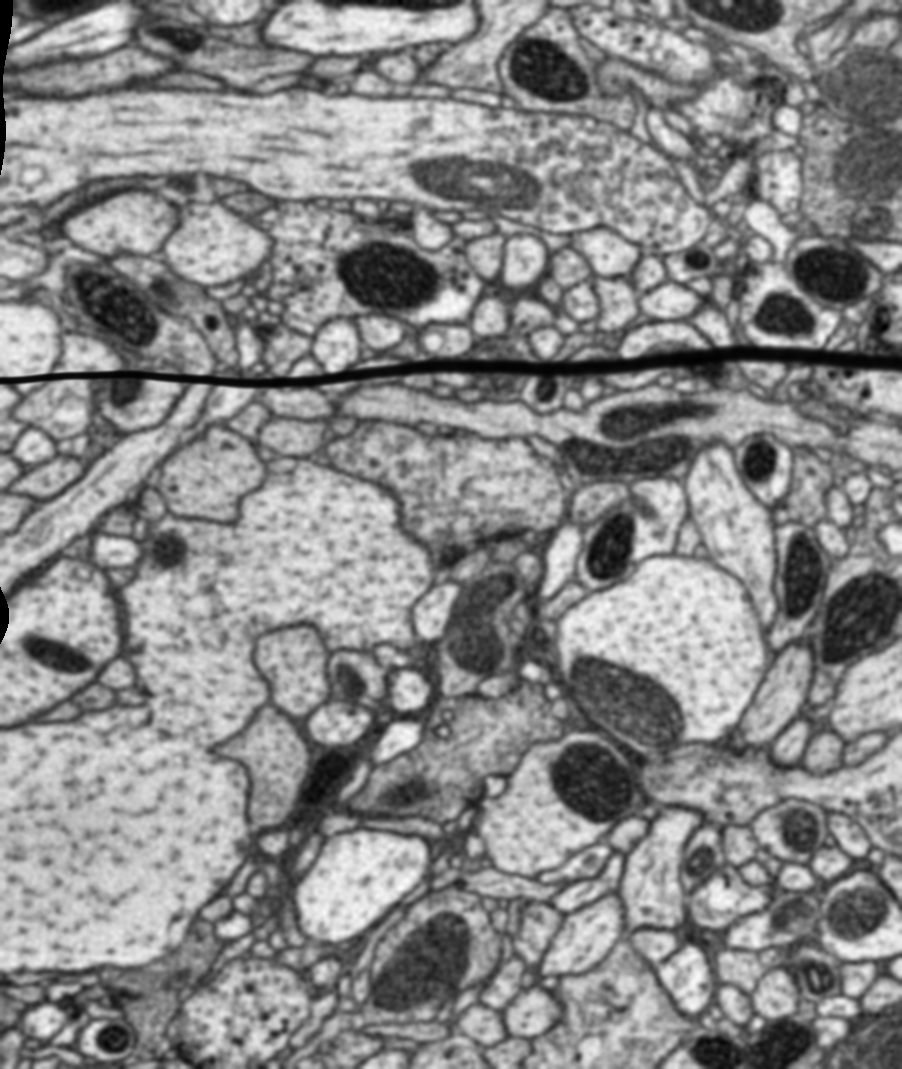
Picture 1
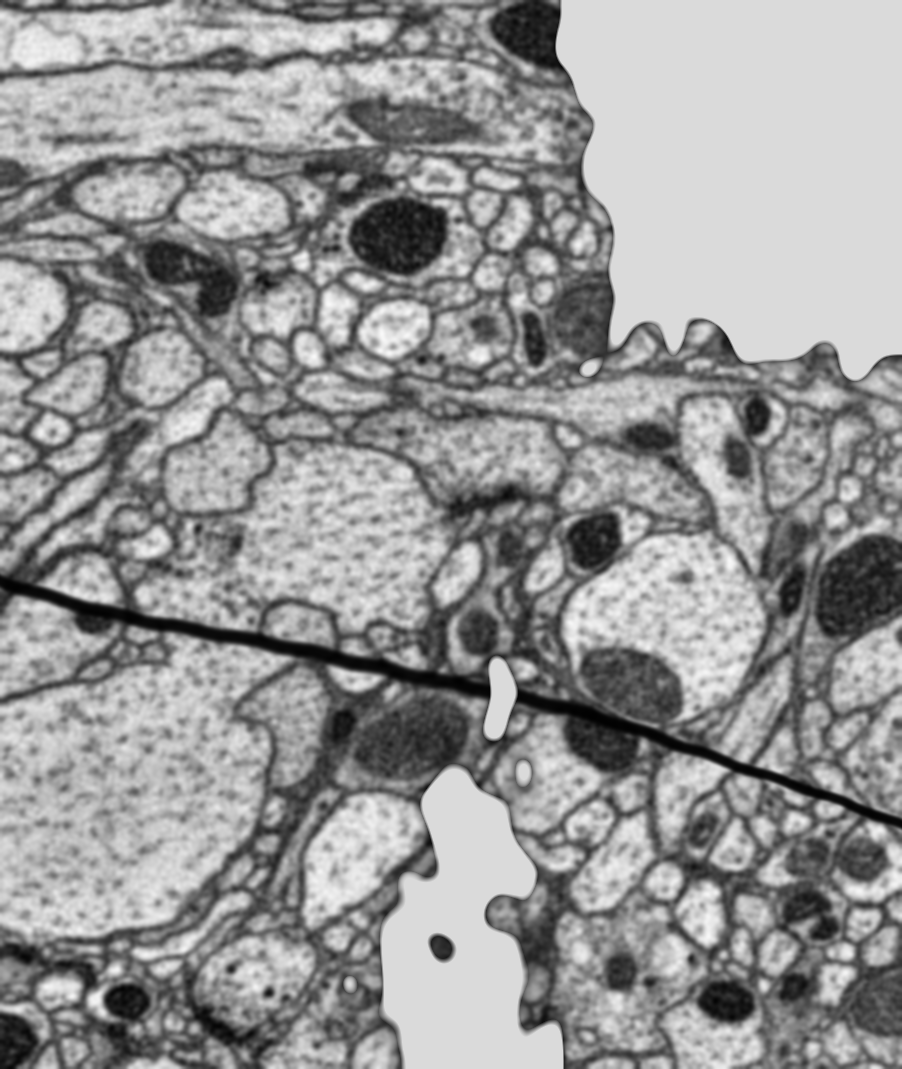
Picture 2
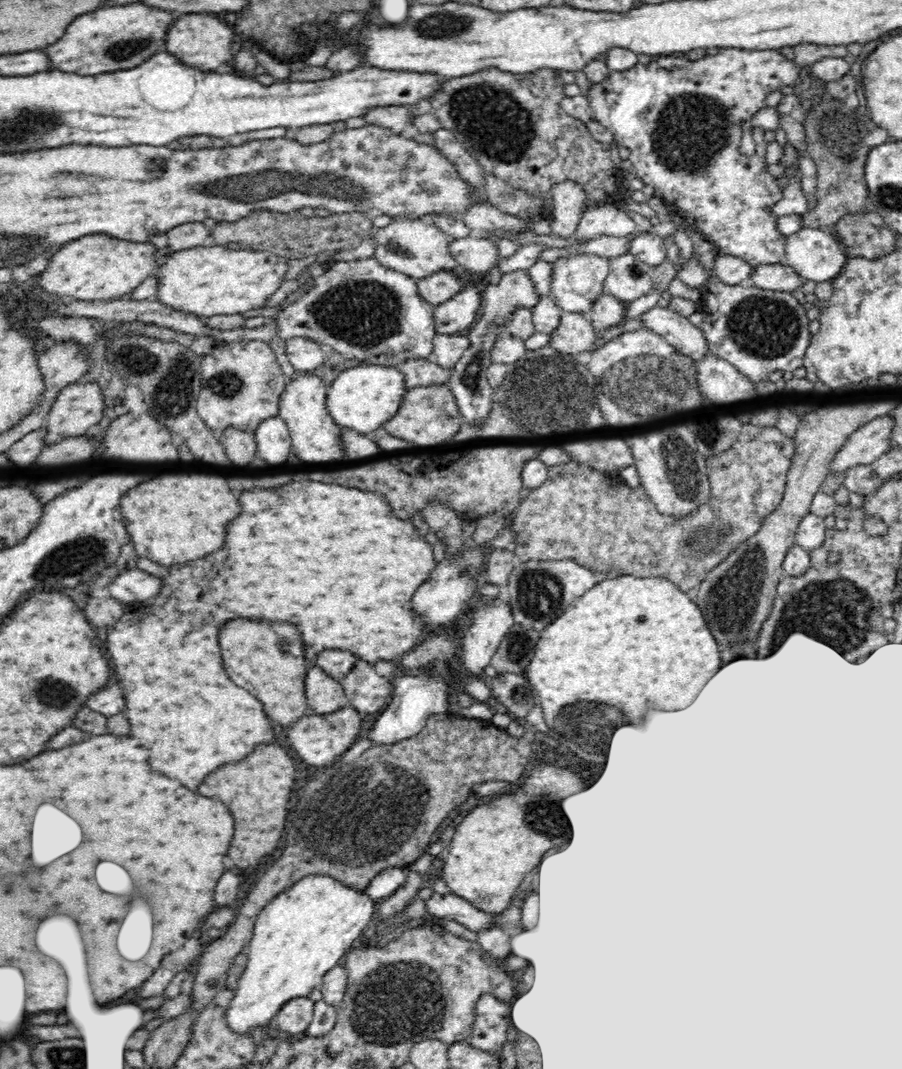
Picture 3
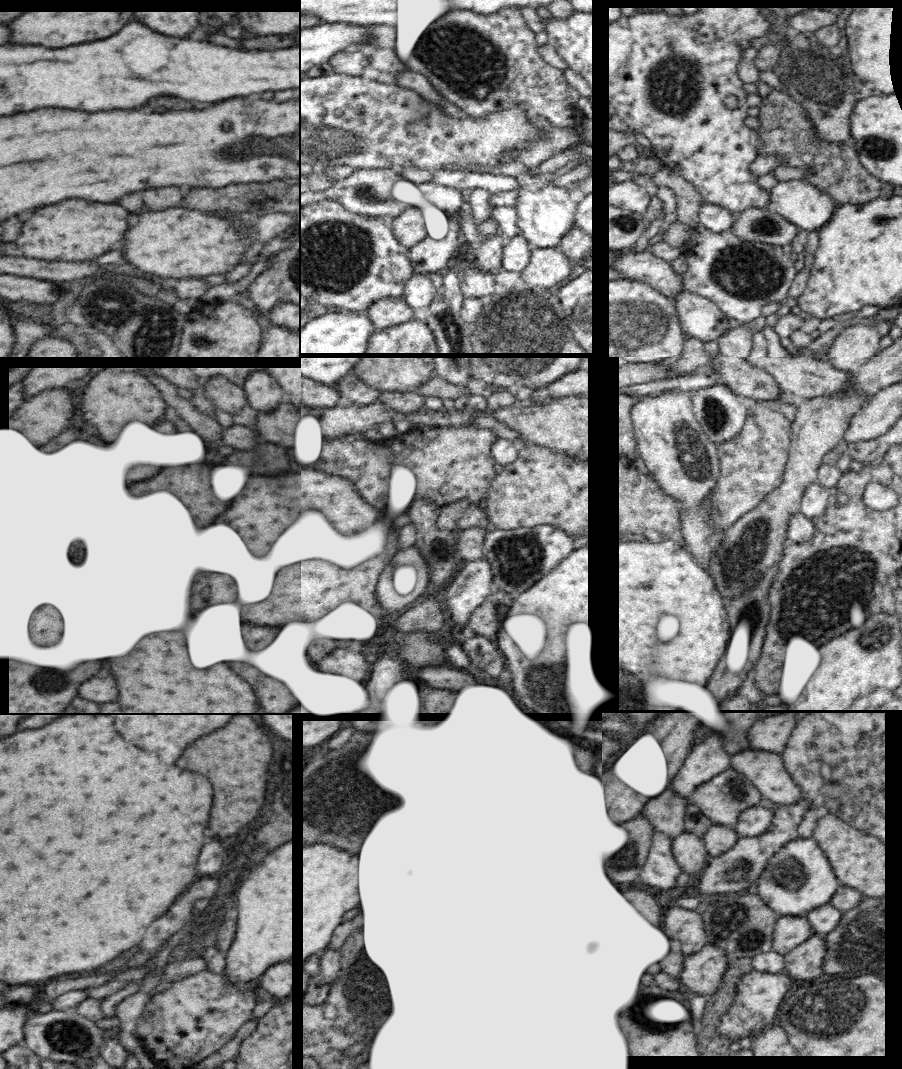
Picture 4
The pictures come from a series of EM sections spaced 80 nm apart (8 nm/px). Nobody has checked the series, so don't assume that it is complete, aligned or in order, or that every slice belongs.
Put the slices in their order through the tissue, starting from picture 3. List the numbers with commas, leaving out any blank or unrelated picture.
3, 4, 2, 1

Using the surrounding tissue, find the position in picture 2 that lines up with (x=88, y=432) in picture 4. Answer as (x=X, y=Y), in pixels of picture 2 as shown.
(x=139, y=396)

